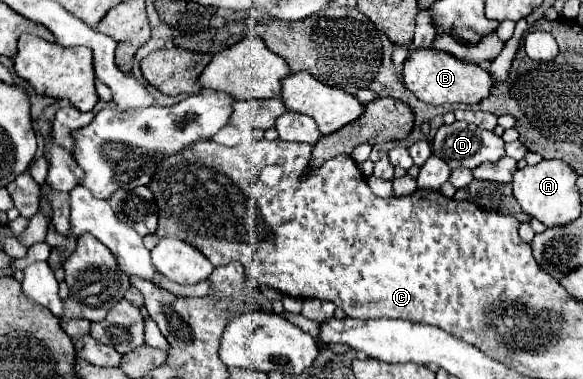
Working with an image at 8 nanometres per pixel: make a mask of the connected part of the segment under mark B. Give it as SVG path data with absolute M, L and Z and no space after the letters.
M410 49L404 61L402 83L424 103L430 105L448 105L448 103L464 103L476 105L484 97L488 97L492 89L490 73L470 61L456 59L452 53L436 51L436 49Z

